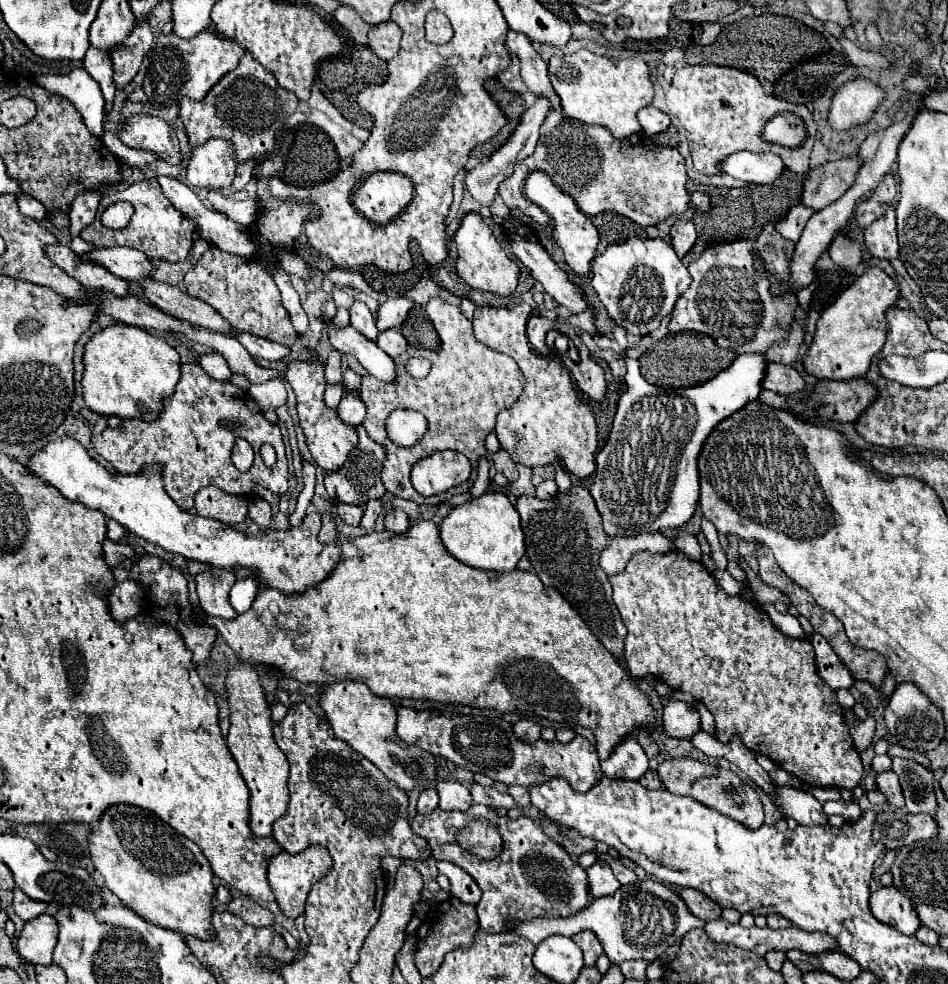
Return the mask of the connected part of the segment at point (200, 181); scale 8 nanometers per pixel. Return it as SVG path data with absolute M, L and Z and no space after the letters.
M208 139L192 151L190 163L186 167L188 185L198 187L228 187L234 181L236 171L234 145L226 139Z

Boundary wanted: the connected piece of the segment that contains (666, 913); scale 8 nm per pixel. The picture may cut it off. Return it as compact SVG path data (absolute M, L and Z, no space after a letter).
M642 879L638 881L638 885L622 885L622 889L618 889L618 893L614 895L594 899L590 907L582 909L574 917L534 919L526 925L516 925L514 933L538 945L540 941L544 941L544 937L550 937L554 933L572 937L574 933L580 931L580 925L586 925L586 929L596 933L596 937L604 947L604 953L612 963L622 963L632 959L646 961L660 959L678 937L684 937L694 927L704 927L704 921L688 911L686 903L674 889L668 889L666 885L654 883L650 879Z

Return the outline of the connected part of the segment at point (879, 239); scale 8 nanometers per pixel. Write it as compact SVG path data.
M888 207L882 217L878 217L864 231L866 247L872 255L880 259L898 257L898 239L896 239L896 213L894 207Z

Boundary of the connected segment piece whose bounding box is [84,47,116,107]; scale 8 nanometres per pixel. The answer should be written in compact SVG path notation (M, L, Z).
M90 47L86 57L84 57L84 69L100 83L104 99L106 99L106 107L112 107L114 95L116 95L116 87L114 87L114 81L112 81L114 73L112 73L110 55L106 51Z

